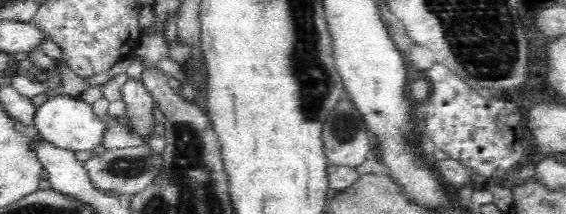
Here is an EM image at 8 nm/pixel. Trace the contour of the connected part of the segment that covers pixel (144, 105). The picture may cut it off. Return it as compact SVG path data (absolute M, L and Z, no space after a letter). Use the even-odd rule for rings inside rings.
M128 78L121 87L121 99L126 106L126 114L130 120L130 135L141 135L146 141L156 126L154 122L155 99L148 92L143 80Z

